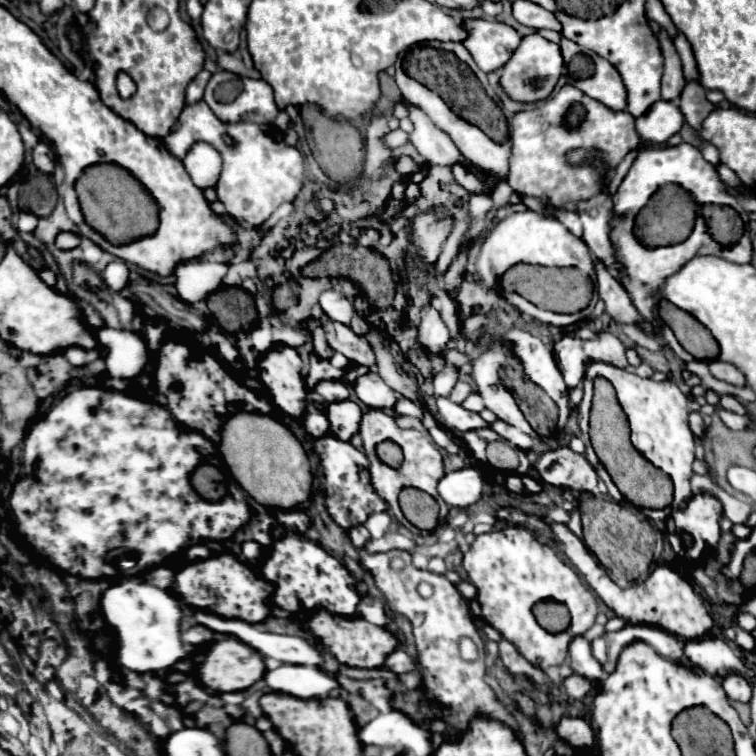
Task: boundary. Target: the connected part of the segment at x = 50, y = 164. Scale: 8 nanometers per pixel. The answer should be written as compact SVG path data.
M45 143L35 145L35 149L33 149L33 165L43 173L53 173L55 155L53 155L49 145L45 145Z

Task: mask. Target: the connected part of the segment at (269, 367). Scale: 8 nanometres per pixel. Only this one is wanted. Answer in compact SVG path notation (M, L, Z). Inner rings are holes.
M275 345L257 363L259 379L267 385L275 405L287 415L299 417L305 411L305 387L301 379L301 357L289 345Z

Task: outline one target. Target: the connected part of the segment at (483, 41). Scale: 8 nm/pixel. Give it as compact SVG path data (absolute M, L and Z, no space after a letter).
M467 19L463 25L469 29L469 37L463 41L463 45L469 49L479 69L485 73L503 67L521 43L517 31L499 21Z

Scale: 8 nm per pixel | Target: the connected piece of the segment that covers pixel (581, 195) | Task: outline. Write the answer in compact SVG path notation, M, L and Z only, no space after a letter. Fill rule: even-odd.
M563 85L549 99L541 101L535 109L525 109L513 115L509 123L509 141L511 141L511 157L509 157L509 175L507 183L519 195L539 197L545 205L557 209L577 209L577 201L593 197L593 193L601 191L601 177L595 171L595 165L569 165L565 161L565 153L573 147L595 147L601 151L603 161L613 171L625 153L637 145L637 131L633 129L633 115L627 111L611 111L605 109L599 101L585 97L577 87ZM573 105L581 105L585 109L583 119L577 125L569 125L567 113Z

